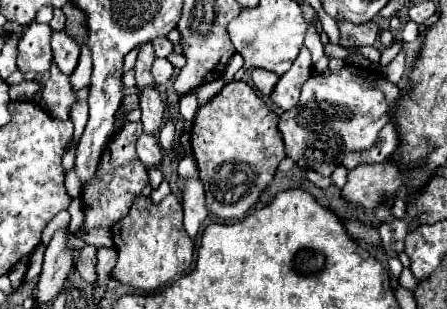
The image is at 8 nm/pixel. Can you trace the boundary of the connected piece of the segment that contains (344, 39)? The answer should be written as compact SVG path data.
M375 20L367 22L367 24L351 24L351 22L337 22L339 30L341 30L341 46L367 46L367 44L375 44L377 36L379 36L379 26Z

